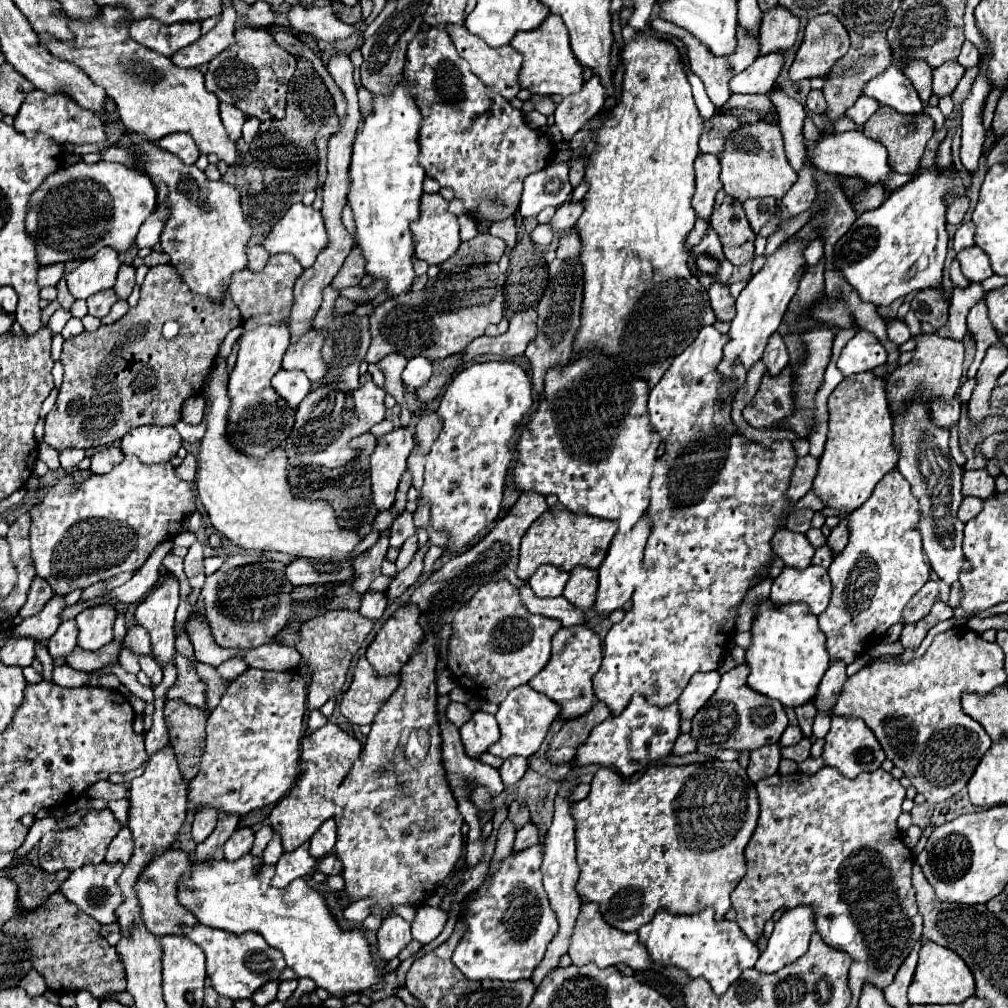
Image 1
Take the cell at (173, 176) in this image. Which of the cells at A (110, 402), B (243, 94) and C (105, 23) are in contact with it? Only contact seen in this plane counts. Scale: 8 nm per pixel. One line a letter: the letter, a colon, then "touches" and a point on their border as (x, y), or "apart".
A: touches (190, 288)
B: apart
C: touches (144, 137)

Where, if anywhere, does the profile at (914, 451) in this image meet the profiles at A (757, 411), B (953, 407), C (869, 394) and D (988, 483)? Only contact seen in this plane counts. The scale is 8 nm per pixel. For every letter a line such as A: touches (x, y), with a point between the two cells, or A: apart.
A: apart
B: touches (935, 423)
C: touches (892, 442)
D: touches (961, 484)

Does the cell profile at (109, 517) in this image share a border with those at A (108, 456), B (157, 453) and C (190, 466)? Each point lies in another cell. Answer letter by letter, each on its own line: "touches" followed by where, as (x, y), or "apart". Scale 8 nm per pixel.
A: touches (110, 470)
B: touches (146, 463)
C: touches (181, 477)

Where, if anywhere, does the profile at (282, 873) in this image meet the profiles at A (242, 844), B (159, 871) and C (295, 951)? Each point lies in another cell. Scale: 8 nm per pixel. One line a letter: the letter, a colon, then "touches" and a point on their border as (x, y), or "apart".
A: apart
B: apart
C: touches (283, 887)

